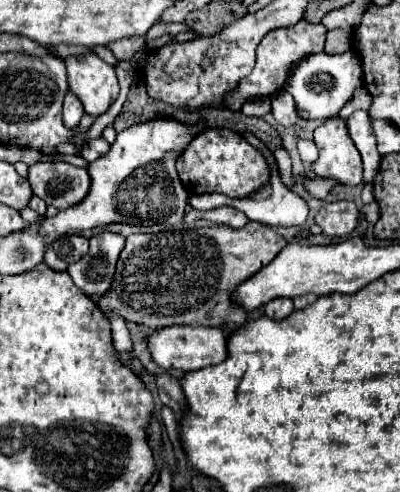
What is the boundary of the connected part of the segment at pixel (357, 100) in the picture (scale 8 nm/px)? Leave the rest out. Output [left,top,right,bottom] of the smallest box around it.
[339,89,371,119]

